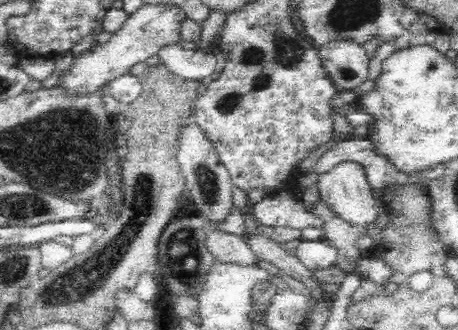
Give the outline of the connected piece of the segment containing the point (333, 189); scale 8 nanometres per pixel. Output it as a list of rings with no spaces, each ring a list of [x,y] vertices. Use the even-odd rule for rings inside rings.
[[[349,160],[340,162],[332,167],[332,170],[319,176],[317,187],[321,199],[328,203],[332,212],[335,212],[346,222],[365,227],[368,223],[377,220],[378,201],[373,196],[373,190],[369,185],[364,167],[358,162],[350,162]]]

